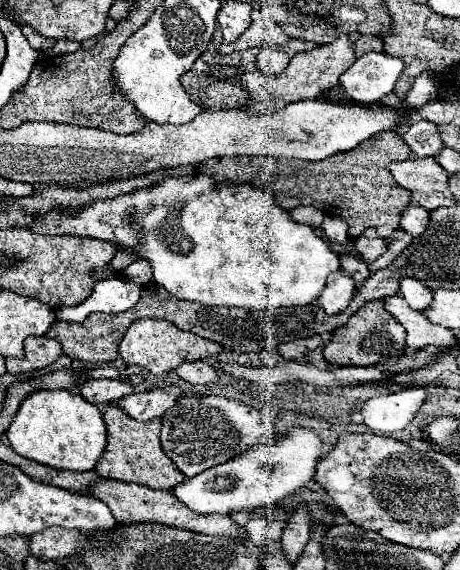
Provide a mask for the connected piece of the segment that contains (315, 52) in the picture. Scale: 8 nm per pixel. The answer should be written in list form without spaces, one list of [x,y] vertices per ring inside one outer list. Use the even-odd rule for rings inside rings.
[[[340,36],[336,38],[332,44],[324,44],[324,46],[316,46],[308,52],[298,52],[288,68],[280,74],[280,76],[266,76],[264,72],[260,72],[258,68],[254,70],[246,70],[240,80],[244,84],[244,88],[250,94],[250,104],[248,108],[252,112],[276,112],[278,108],[282,108],[288,102],[298,102],[304,98],[314,98],[320,92],[326,92],[334,86],[338,86],[338,78],[340,74],[352,64],[352,60],[356,60],[354,54],[354,42],[350,36]]]

